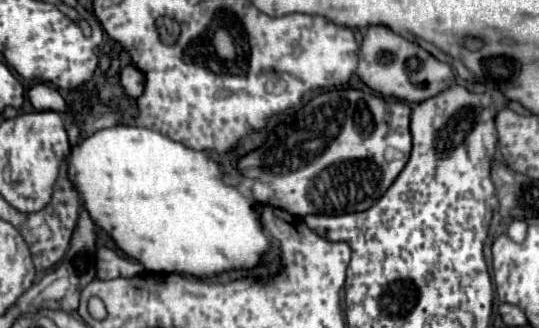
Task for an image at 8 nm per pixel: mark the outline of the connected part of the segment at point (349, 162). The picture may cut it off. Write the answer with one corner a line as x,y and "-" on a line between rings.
356,89
324,91
298,109
294,119
276,125
264,145
240,157
238,171
254,179
252,197
258,203
286,209
296,217
366,211
408,163
412,149
408,123
410,107
402,101
386,101

